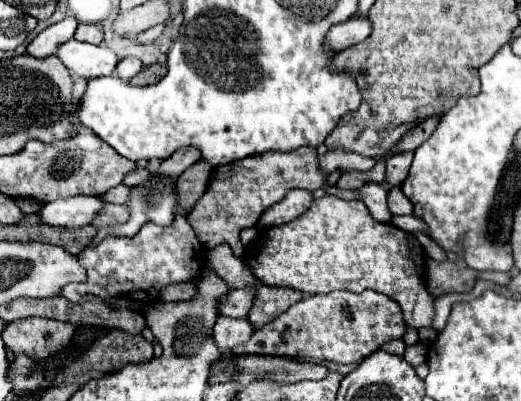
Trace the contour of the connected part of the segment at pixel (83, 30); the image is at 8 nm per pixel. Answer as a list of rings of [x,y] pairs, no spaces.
[[[79,24],[77,32],[75,32],[75,40],[89,42],[89,44],[101,44],[103,42],[101,24]]]

